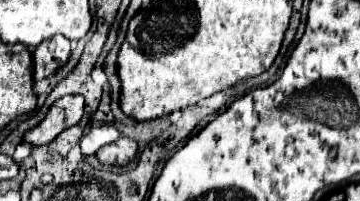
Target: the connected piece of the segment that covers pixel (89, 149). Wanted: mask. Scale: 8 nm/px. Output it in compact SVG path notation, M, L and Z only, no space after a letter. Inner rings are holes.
M98 126L98 128L92 128L80 140L80 150L84 156L94 156L102 146L106 146L118 138L120 138L120 132L114 126Z

